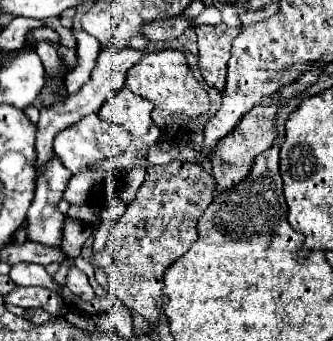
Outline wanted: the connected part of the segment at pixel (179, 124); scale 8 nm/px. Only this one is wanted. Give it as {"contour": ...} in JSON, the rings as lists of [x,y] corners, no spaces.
{"contour":[[[164,49],[158,53],[146,53],[128,73],[126,73],[126,87],[148,101],[154,103],[152,121],[160,127],[162,137],[168,141],[184,141],[190,135],[188,121],[204,115],[210,109],[208,93],[202,83],[192,75],[186,57],[182,51]]]}

